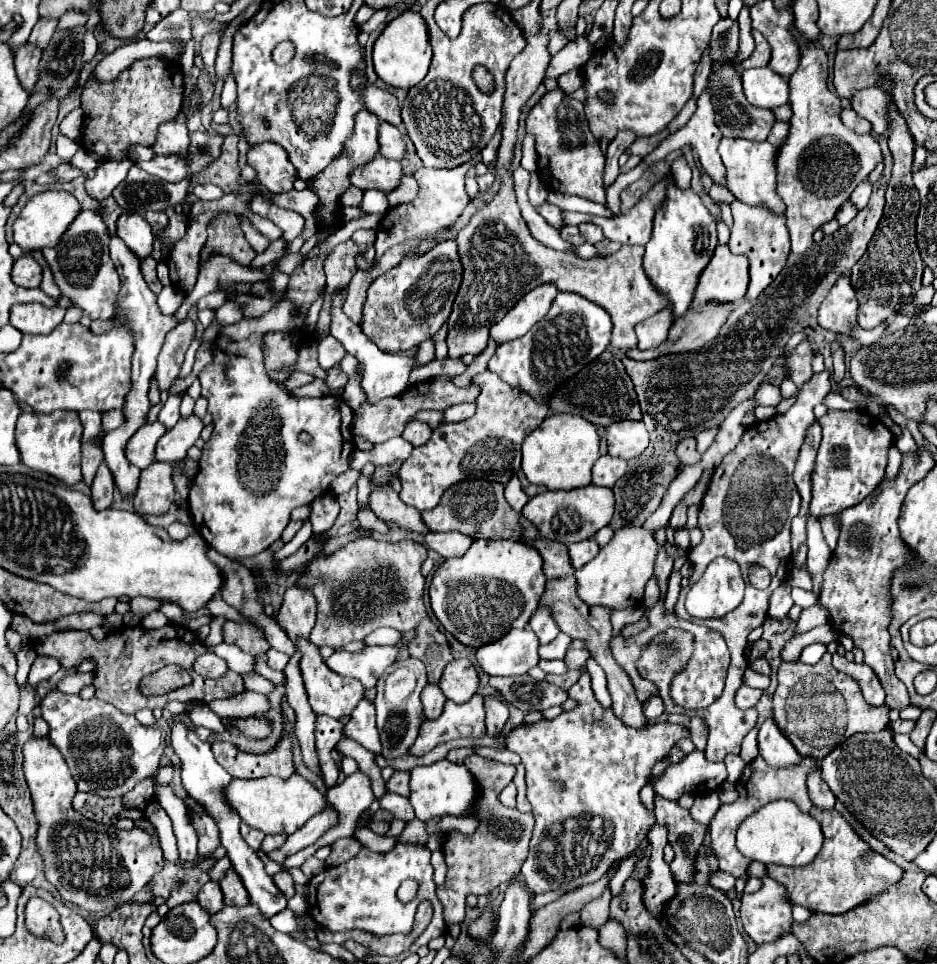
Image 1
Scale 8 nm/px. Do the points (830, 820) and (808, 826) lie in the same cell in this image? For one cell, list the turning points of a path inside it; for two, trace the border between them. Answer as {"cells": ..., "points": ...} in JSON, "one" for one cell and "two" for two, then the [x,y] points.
{"cells":"two","points":[[804,866],[810,864],[815,859],[815,856],[819,855],[824,840],[824,836],[819,821],[815,820],[815,817],[810,813]]}

